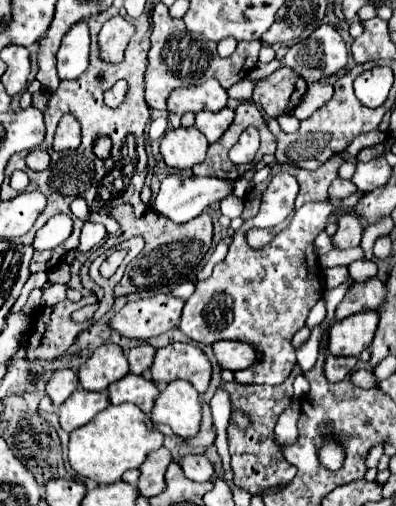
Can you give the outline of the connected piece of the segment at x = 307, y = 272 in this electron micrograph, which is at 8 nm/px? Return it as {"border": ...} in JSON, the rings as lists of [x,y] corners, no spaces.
{"border":[[[274,174],[270,184],[266,186],[266,190],[262,192],[262,204],[260,204],[258,214],[252,220],[246,220],[234,232],[230,250],[228,250],[226,258],[214,266],[212,276],[196,284],[196,292],[186,300],[186,306],[184,306],[184,312],[180,318],[180,326],[178,326],[194,342],[240,340],[240,342],[252,344],[258,352],[258,362],[254,362],[254,366],[245,370],[234,372],[234,382],[238,382],[238,384],[276,386],[288,378],[292,366],[296,364],[292,336],[304,326],[310,308],[322,298],[322,280],[320,280],[318,254],[314,252],[314,238],[320,232],[324,232],[328,214],[334,210],[334,204],[330,200],[308,202],[300,210],[294,210],[288,228],[284,228],[280,234],[276,234],[276,238],[268,246],[254,250],[246,244],[246,238],[244,238],[246,230],[250,230],[250,228],[272,228],[278,224],[278,208],[284,208],[282,204],[276,204],[278,202],[276,186],[280,186],[280,184],[284,184],[284,182],[280,182],[278,174]]]}

